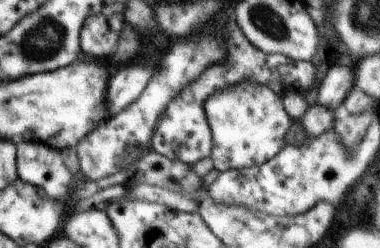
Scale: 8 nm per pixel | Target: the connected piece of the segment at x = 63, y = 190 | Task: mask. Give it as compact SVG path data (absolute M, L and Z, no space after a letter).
M17 144L18 178L44 190L52 199L66 201L71 192L73 175L63 164L58 150L45 144Z

